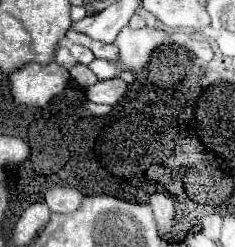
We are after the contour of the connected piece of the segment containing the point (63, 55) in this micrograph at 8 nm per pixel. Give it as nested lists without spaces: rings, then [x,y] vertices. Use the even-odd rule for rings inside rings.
[[[59,47],[57,49],[57,57],[55,57],[55,61],[61,65],[61,67],[65,67],[65,69],[71,69],[77,61],[71,57],[71,53],[69,53],[69,49],[65,49],[65,47]]]

